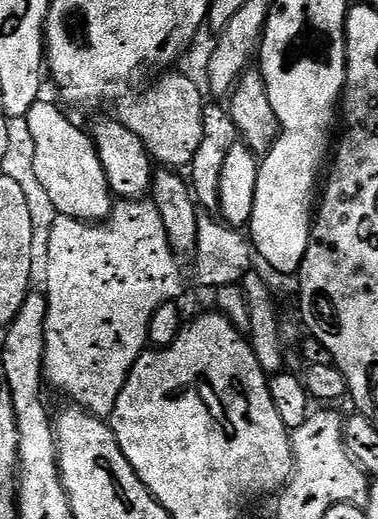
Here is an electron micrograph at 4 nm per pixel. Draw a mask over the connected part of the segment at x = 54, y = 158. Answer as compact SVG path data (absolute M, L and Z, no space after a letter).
M39 98L28 110L24 125L30 131L30 140L34 143L34 176L42 187L44 195L50 199L50 204L57 215L76 218L87 222L101 222L110 215L112 193L108 186L108 178L104 178L104 166L100 166L98 151L89 131L81 132L60 109L49 104L46 98Z

